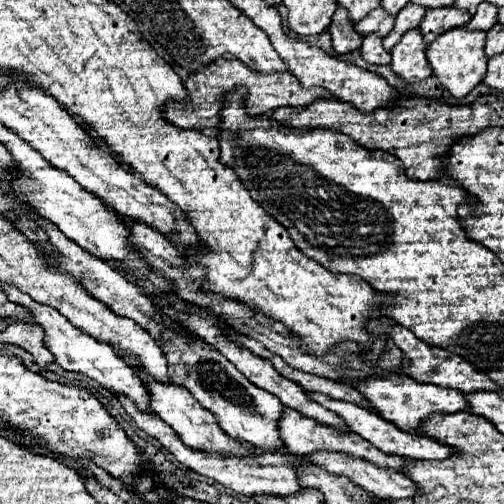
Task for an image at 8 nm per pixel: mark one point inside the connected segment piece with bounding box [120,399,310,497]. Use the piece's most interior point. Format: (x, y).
(277, 475)

